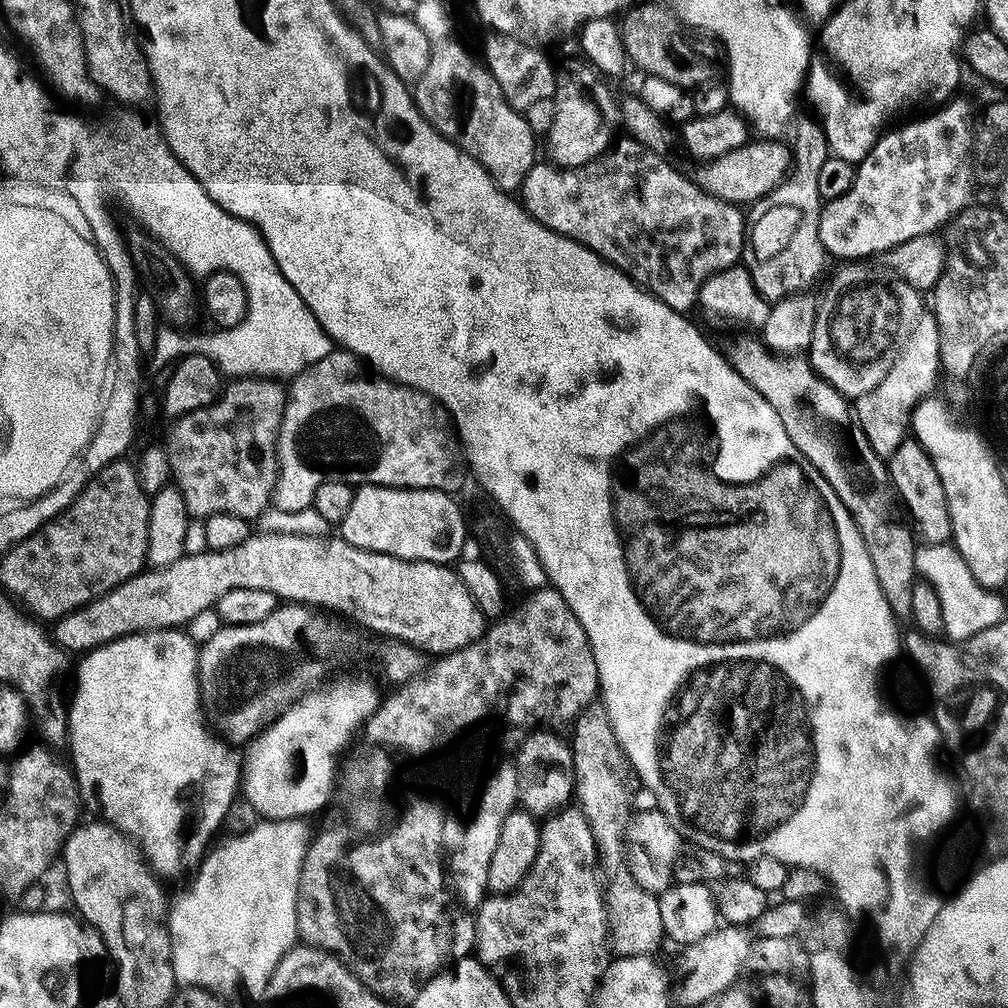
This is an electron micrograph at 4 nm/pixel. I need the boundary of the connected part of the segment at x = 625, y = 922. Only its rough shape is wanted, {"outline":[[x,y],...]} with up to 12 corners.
{"outline":[[603,703],[571,727],[574,796],[606,881],[611,951],[652,956],[657,893],[628,865],[628,757]]}

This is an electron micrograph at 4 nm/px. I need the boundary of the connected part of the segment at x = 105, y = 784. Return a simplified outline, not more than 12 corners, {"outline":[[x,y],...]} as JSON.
{"outline":[[160,628],[81,659],[81,797],[161,878],[199,868],[242,784]]}

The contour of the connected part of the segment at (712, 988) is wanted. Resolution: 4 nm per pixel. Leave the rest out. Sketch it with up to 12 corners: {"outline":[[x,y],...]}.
{"outline":[[713,927],[683,949],[678,996],[703,1006],[737,983],[754,940]]}

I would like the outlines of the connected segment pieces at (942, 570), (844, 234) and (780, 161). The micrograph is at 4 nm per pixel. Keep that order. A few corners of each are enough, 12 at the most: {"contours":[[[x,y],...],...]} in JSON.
{"contours":[[[951,543],[914,552],[938,598],[943,635],[959,642],[1006,619]],[[972,108],[885,131],[821,207],[829,257],[879,257],[973,203]],[[756,138],[694,173],[706,194],[751,206],[783,183],[791,147]]]}

